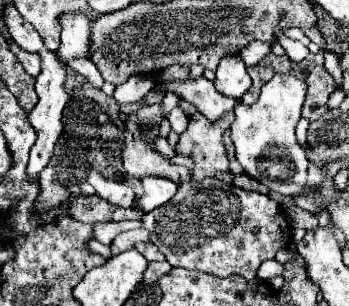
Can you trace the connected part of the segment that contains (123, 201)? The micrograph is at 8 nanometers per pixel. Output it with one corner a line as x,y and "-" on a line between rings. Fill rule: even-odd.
91,177
89,179
93,183
93,187
97,189
97,195
113,205
119,207
131,207
135,201
135,193
129,185
125,183
117,183
117,181
109,181
103,177

